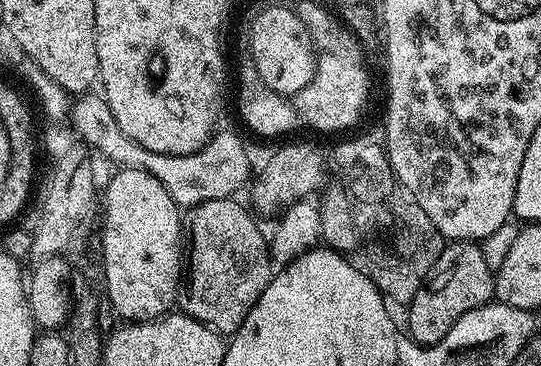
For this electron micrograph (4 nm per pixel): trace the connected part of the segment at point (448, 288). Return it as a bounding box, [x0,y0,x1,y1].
[406,241,495,346]

